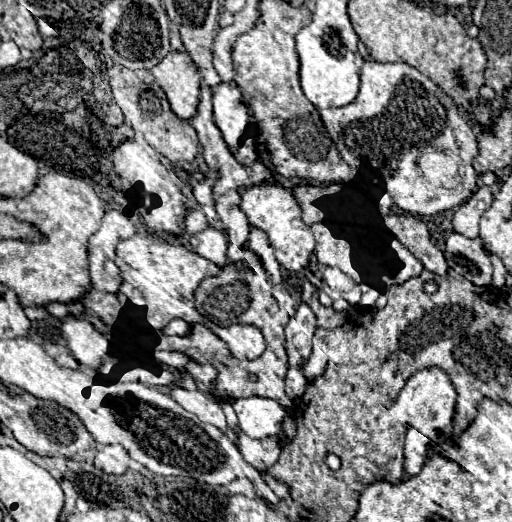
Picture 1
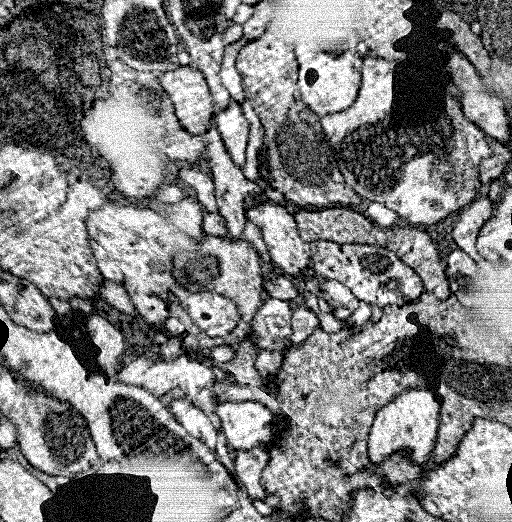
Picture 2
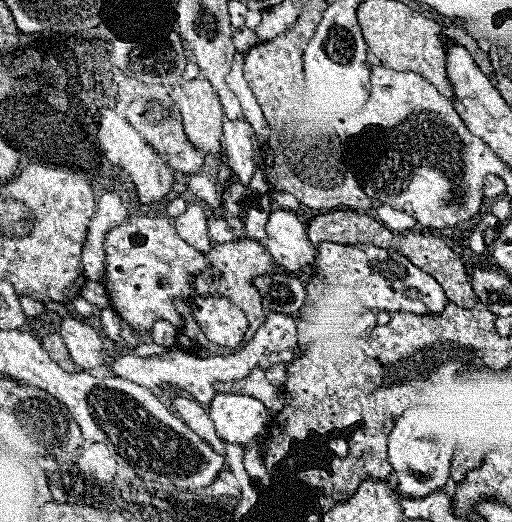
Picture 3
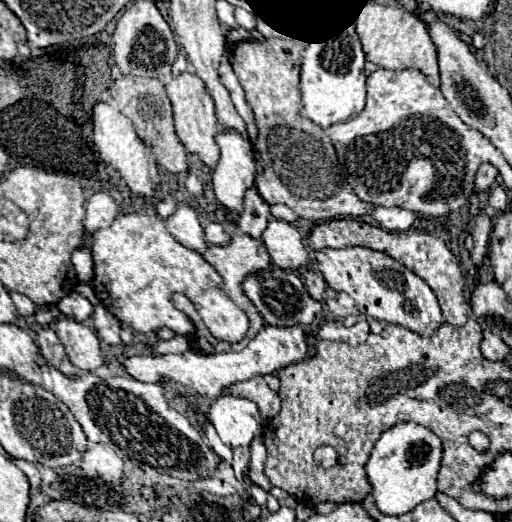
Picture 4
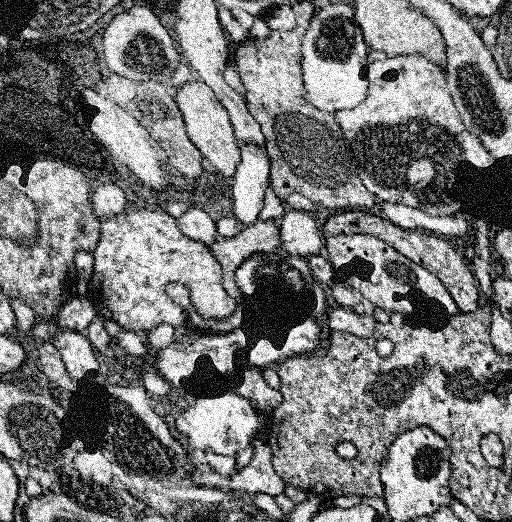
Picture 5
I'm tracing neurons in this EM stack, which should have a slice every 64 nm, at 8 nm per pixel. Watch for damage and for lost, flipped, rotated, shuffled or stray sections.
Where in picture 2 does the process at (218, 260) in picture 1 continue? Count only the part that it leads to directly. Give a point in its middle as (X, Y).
(186, 217)

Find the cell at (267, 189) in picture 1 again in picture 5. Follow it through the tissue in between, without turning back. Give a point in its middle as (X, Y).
(298, 234)

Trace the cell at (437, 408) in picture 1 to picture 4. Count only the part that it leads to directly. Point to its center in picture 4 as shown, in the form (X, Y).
(404, 467)

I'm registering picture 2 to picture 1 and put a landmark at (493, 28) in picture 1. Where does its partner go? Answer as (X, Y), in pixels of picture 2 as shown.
(500, 23)

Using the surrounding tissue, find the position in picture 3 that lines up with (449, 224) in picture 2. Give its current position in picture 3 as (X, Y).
(461, 232)

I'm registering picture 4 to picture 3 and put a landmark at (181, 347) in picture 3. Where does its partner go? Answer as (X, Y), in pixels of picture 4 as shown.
(186, 346)

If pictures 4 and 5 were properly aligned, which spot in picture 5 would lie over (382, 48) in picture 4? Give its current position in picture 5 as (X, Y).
(388, 37)

